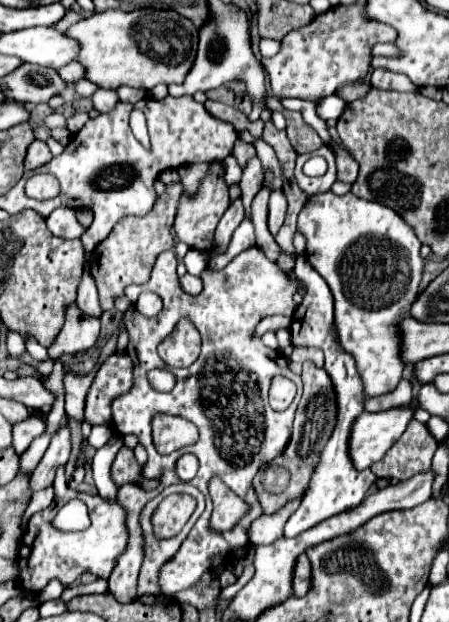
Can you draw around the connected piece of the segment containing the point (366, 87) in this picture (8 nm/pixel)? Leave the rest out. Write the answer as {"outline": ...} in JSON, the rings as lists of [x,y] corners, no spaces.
{"outline":[[[358,81],[358,83],[350,83],[350,85],[340,87],[336,93],[338,93],[338,97],[346,99],[346,103],[350,103],[350,101],[354,101],[354,99],[362,99],[362,97],[366,97],[368,91],[370,91],[370,87],[372,87],[370,83]]]}

